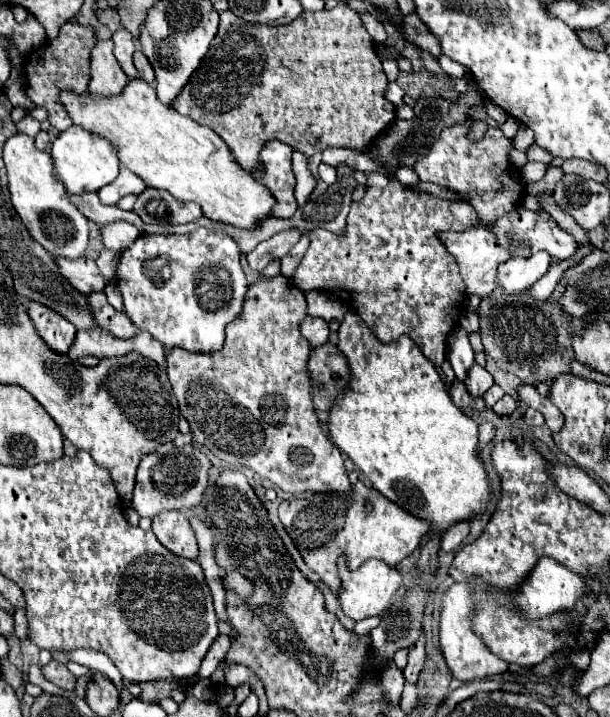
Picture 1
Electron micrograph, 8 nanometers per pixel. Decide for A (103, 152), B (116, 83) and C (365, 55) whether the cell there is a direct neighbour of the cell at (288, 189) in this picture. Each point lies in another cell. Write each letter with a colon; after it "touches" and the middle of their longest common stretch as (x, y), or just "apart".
A: apart
B: apart
C: touches (263, 149)

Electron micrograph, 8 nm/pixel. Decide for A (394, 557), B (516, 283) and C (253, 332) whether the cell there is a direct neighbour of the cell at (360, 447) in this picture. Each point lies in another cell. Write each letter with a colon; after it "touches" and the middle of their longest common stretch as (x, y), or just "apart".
A: touches (404, 508)
B: apart
C: touches (333, 442)

